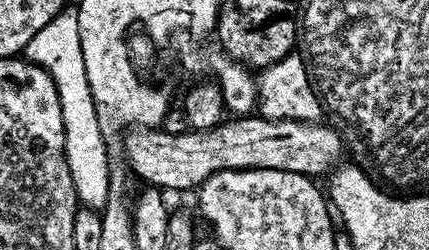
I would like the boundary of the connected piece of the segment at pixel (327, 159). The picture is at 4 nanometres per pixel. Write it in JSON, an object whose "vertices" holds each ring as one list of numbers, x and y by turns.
{"vertices":[[241,114,206,132,167,133,157,128,133,128,128,136,128,167,132,171,134,168,146,185,162,190,174,188,177,192,200,189,207,178,228,168,266,168,318,178,332,173,342,163,342,137,324,128,321,122,308,120,266,120,260,114]]}

